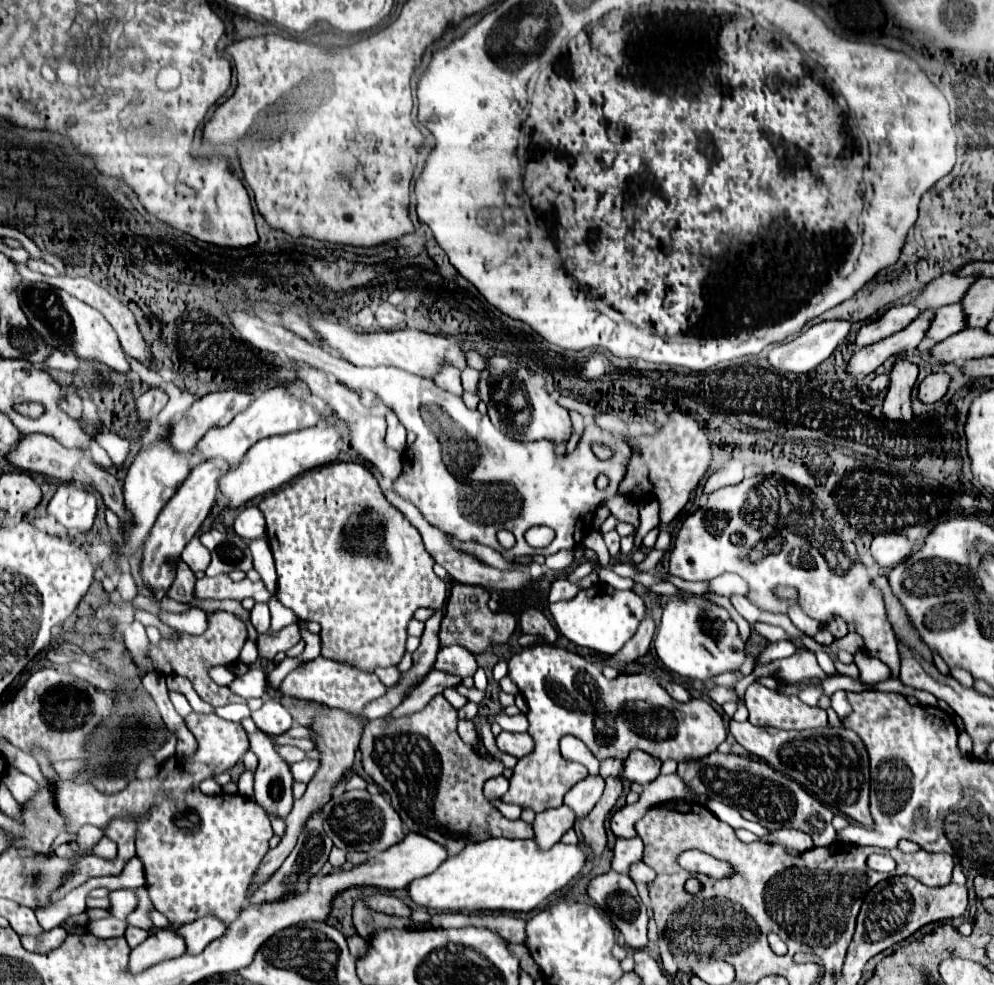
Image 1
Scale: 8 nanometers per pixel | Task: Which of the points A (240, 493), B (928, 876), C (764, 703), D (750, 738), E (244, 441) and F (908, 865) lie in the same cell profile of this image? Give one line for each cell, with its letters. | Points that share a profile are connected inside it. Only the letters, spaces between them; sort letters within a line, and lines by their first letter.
A
B F
C
D
E

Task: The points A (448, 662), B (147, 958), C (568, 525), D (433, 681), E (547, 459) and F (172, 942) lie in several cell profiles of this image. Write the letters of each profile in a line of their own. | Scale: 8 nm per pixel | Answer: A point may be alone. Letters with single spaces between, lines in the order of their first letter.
A
B F
C E
D

